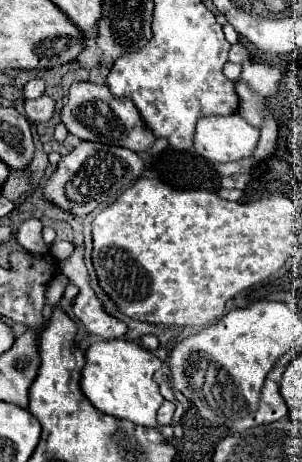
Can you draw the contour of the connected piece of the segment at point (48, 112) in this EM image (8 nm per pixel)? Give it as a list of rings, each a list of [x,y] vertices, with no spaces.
[[[40,96],[38,100],[24,100],[24,110],[30,122],[46,122],[54,114],[54,100],[48,96]]]

